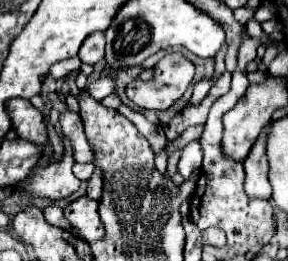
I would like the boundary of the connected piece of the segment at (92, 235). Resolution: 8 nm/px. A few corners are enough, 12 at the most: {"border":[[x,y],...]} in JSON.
{"border":[[83,196],[65,218],[85,242],[103,238],[97,202]]}

